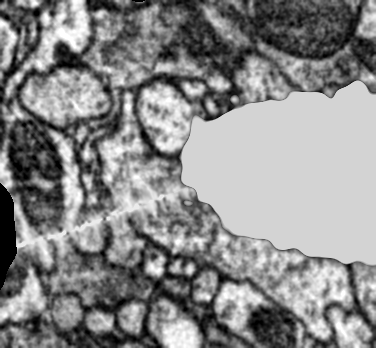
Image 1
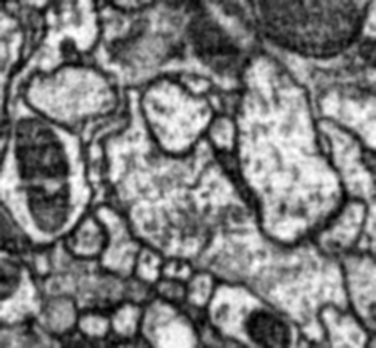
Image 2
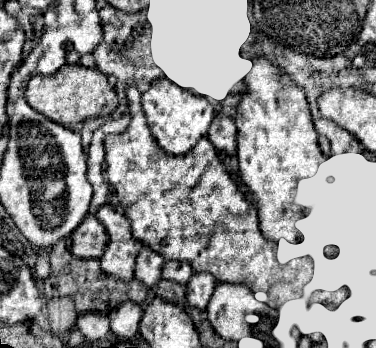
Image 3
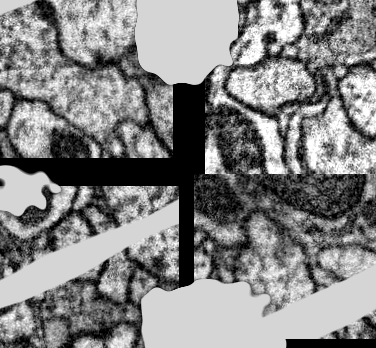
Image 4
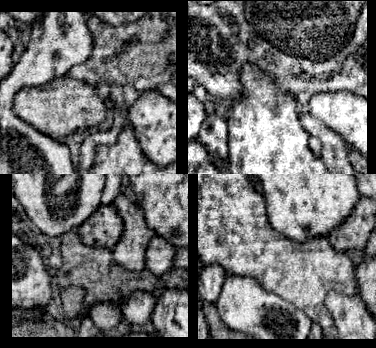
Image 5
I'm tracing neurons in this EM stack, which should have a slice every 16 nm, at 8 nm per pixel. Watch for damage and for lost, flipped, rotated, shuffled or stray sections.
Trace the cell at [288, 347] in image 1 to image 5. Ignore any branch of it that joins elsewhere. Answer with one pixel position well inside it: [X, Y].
[245, 307]

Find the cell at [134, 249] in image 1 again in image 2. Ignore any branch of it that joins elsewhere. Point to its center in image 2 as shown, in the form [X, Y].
[119, 257]

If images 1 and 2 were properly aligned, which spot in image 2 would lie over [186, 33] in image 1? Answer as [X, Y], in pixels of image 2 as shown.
[192, 31]

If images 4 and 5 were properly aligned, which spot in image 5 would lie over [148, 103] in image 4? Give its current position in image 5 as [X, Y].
[357, 275]

